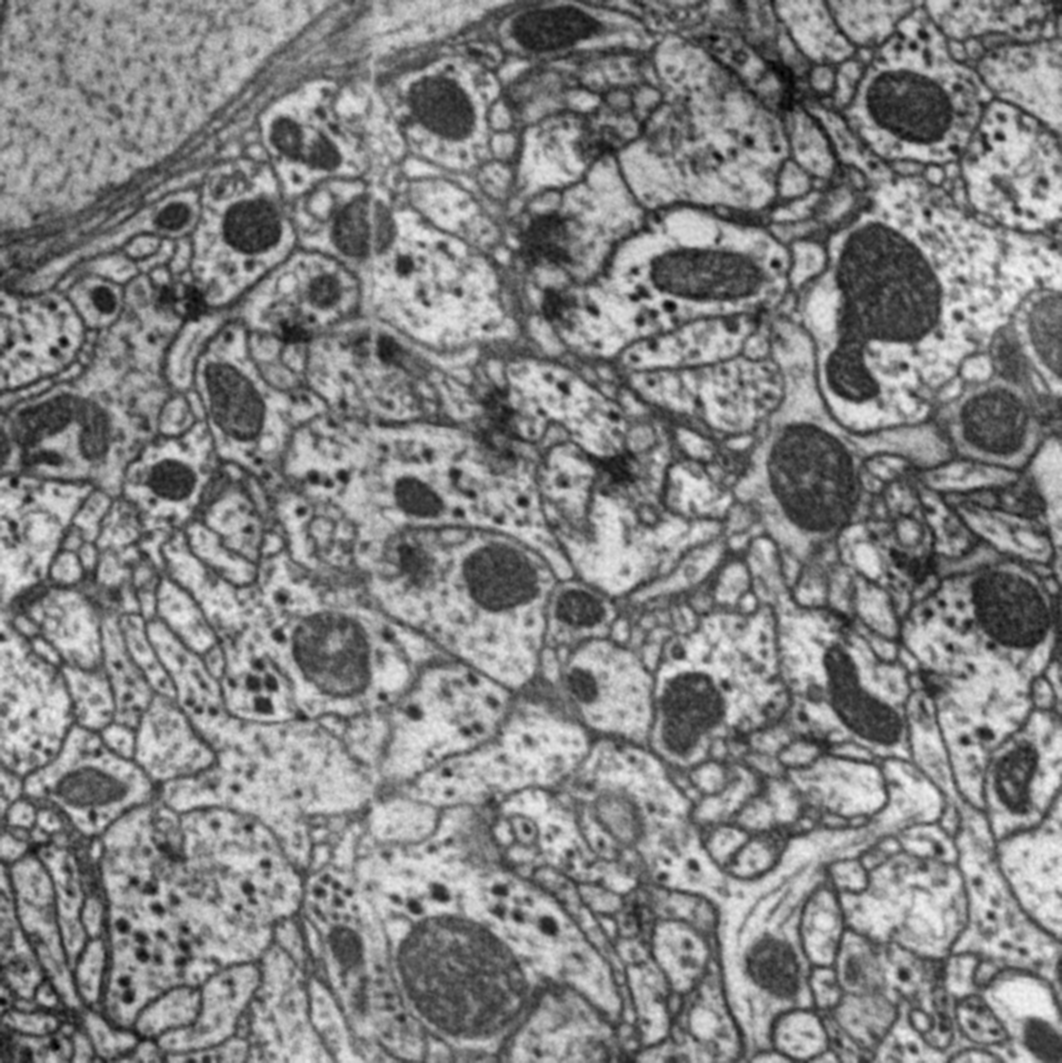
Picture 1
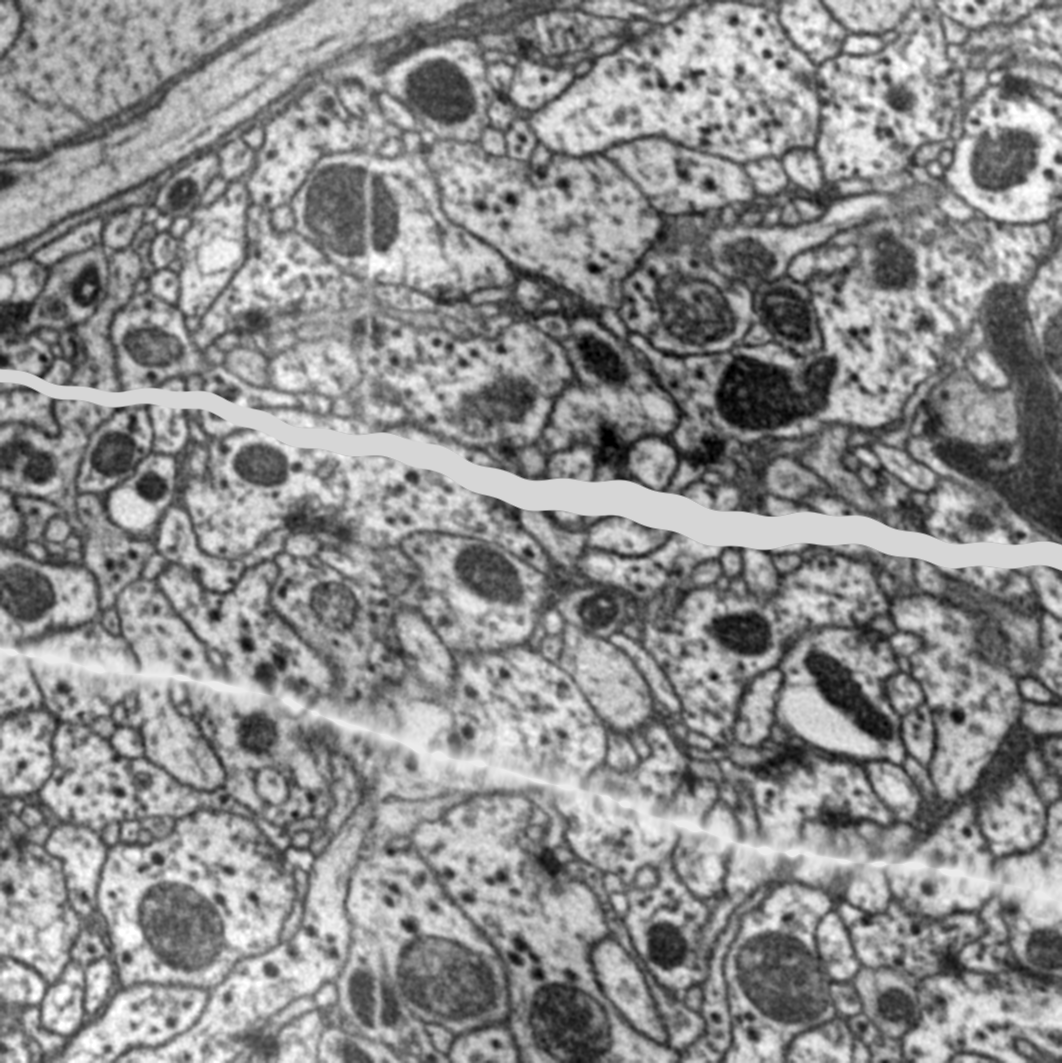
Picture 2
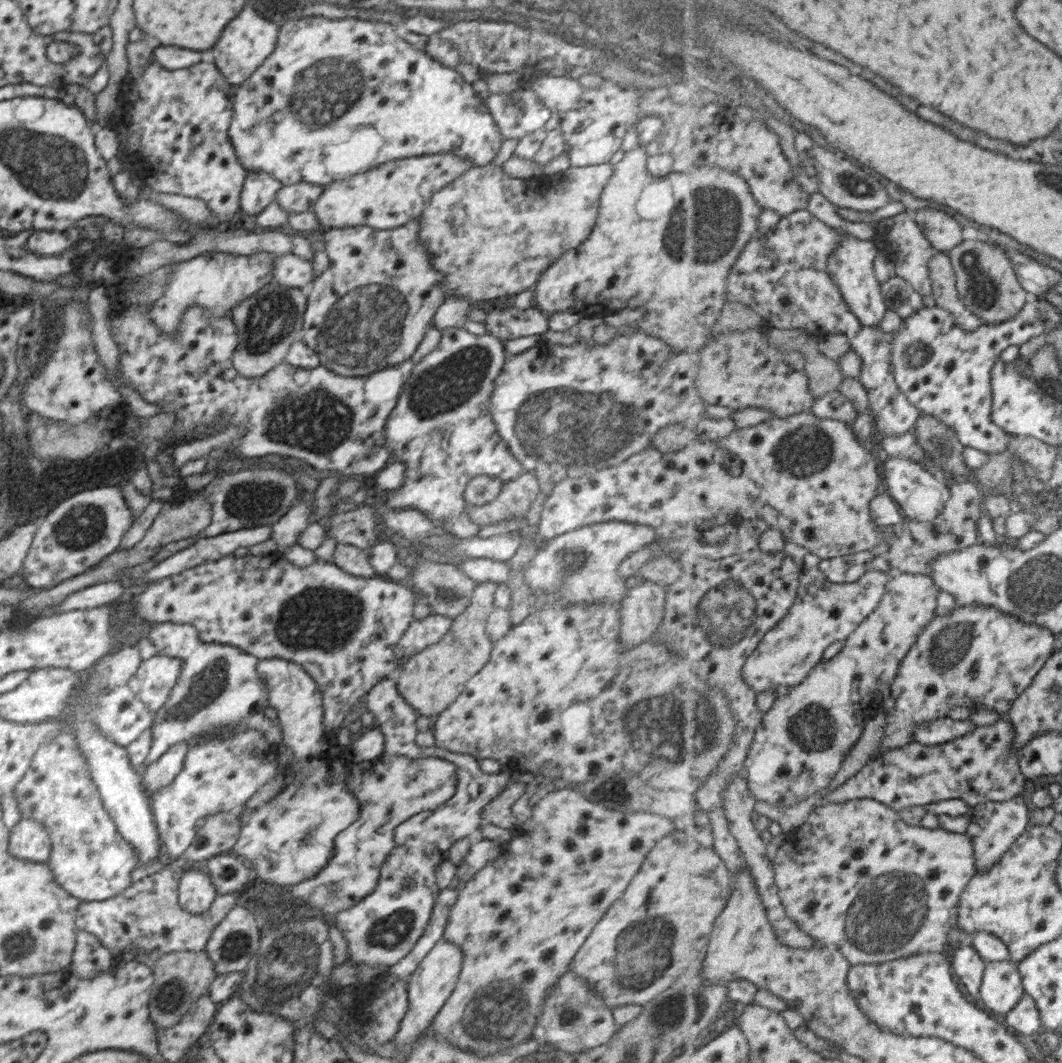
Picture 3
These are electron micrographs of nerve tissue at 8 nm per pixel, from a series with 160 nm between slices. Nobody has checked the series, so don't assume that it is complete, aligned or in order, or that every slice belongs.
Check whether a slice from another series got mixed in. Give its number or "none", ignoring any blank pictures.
none

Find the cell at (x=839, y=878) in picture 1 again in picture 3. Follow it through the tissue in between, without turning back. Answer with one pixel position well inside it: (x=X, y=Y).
(x=194, y=893)

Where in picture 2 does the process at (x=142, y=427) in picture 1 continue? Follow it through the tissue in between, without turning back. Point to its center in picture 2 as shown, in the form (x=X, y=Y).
(x=27, y=462)

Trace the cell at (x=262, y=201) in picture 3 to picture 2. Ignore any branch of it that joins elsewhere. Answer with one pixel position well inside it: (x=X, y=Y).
(x=803, y=166)

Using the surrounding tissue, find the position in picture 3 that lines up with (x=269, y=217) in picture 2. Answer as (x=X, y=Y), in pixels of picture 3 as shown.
(x=787, y=228)

